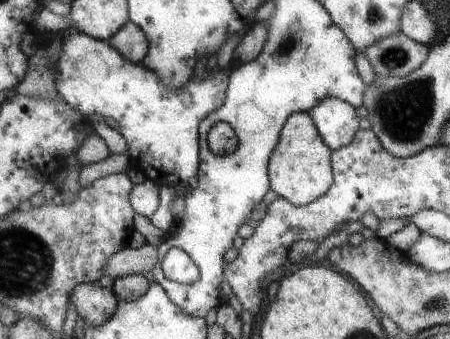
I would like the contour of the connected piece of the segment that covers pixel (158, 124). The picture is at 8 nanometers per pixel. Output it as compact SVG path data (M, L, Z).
M77 31L66 37L62 45L60 56L56 61L58 72L56 86L58 93L72 106L81 110L85 116L98 113L104 117L111 117L118 123L118 133L126 140L131 162L141 170L148 179L156 181L162 186L186 185L189 179L198 177L200 160L200 125L214 111L224 106L231 71L219 70L211 75L206 75L200 83L190 80L184 88L174 90L167 87L143 63L136 64L129 61L122 53L118 52L109 42L98 40L86 33Z

